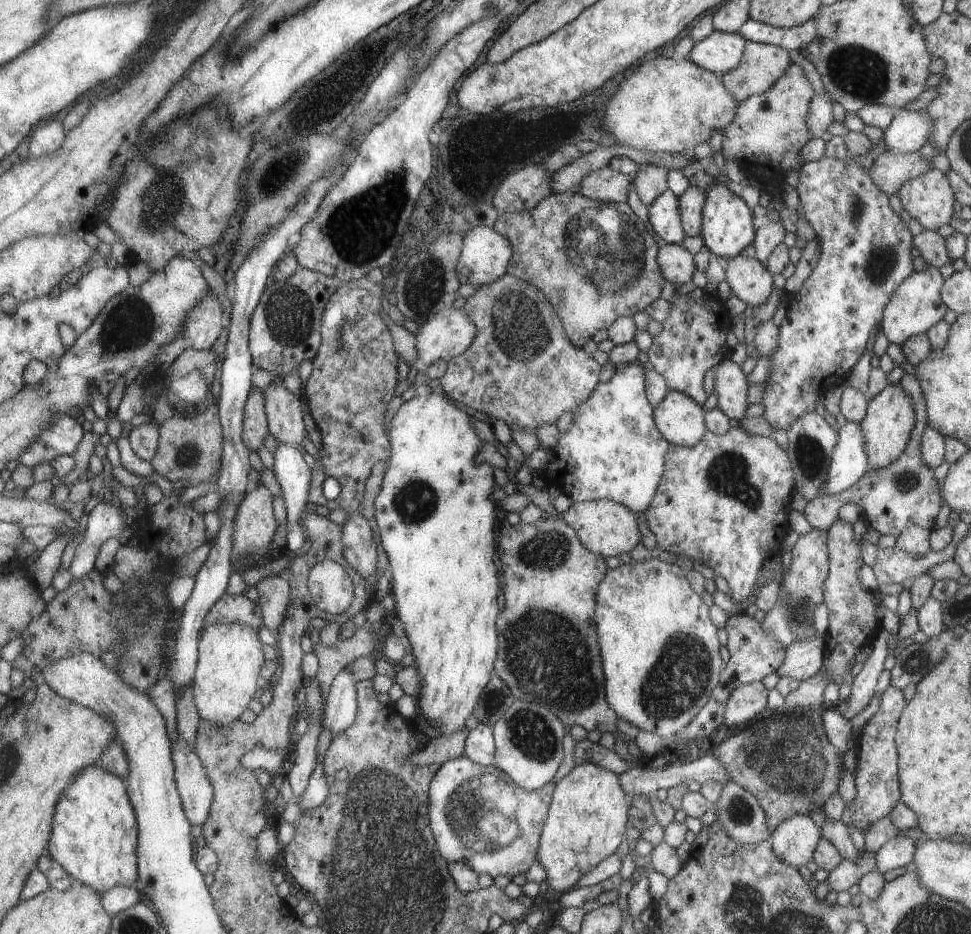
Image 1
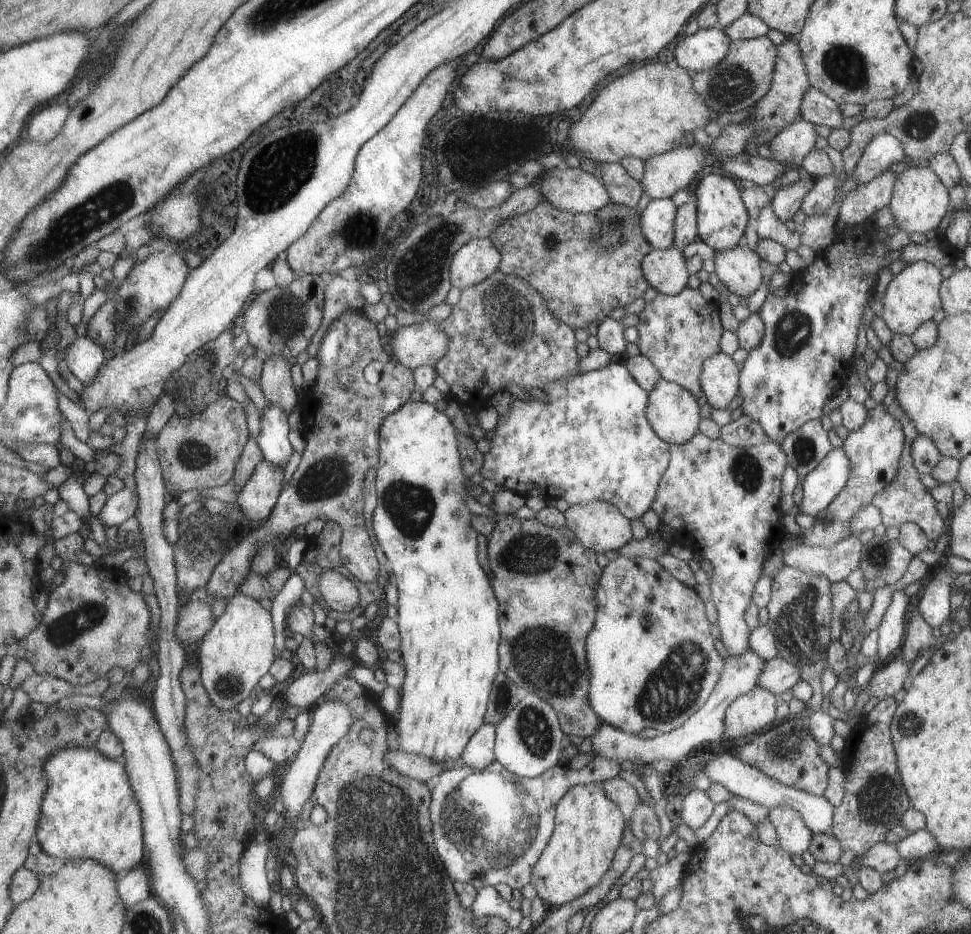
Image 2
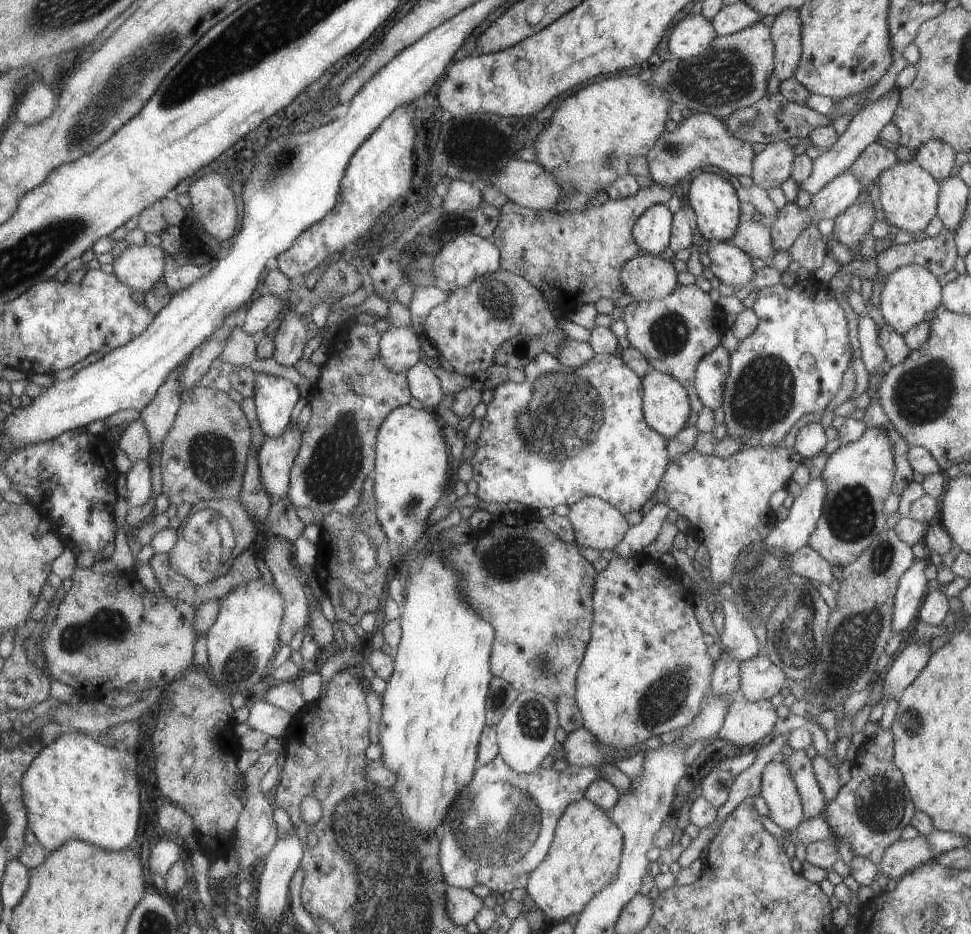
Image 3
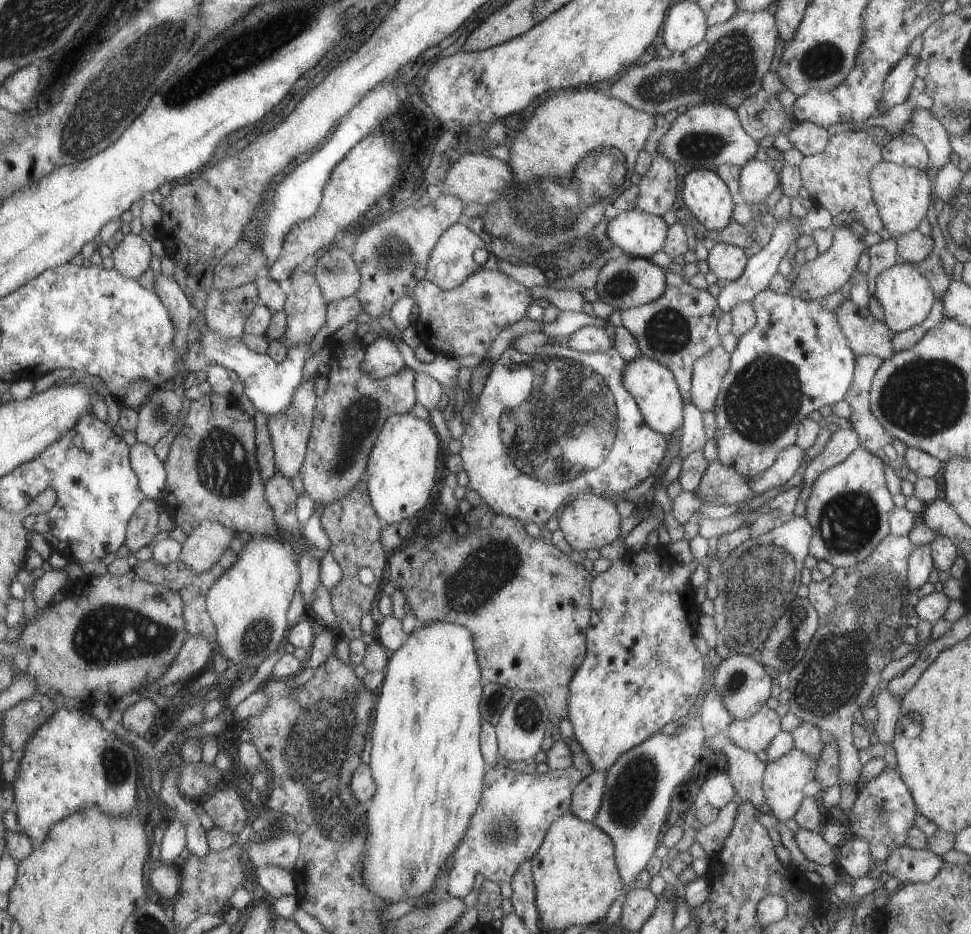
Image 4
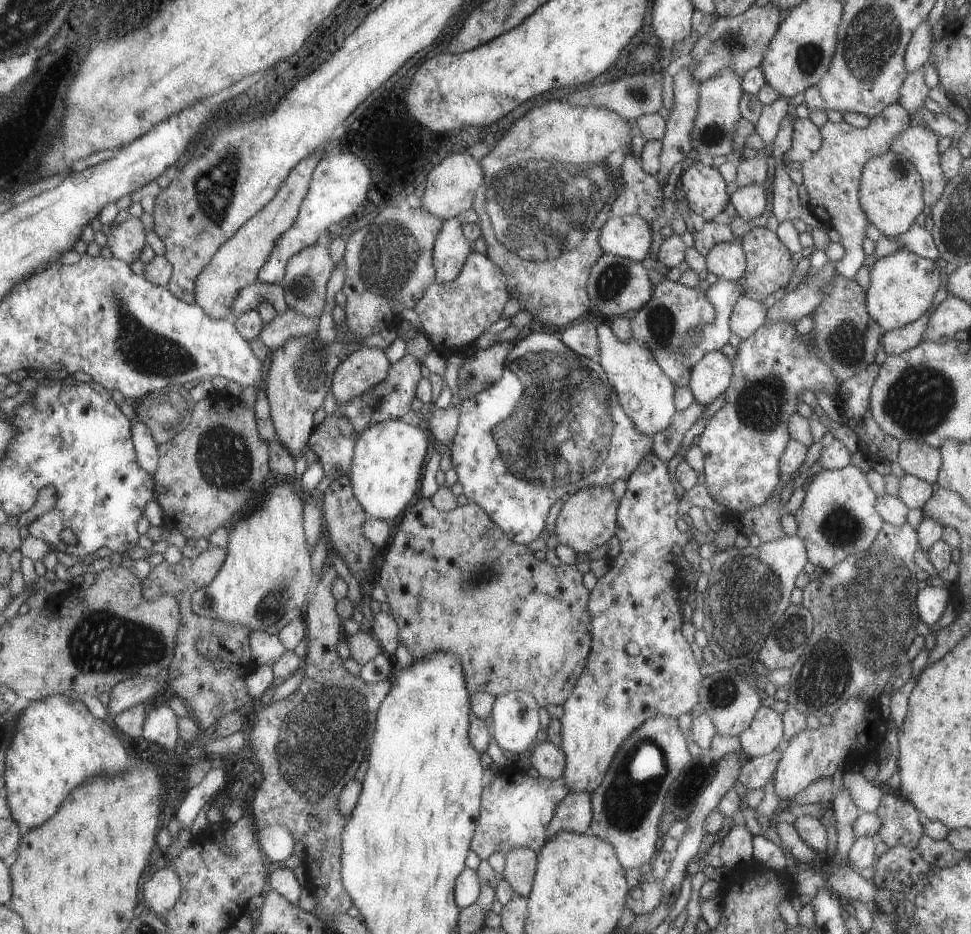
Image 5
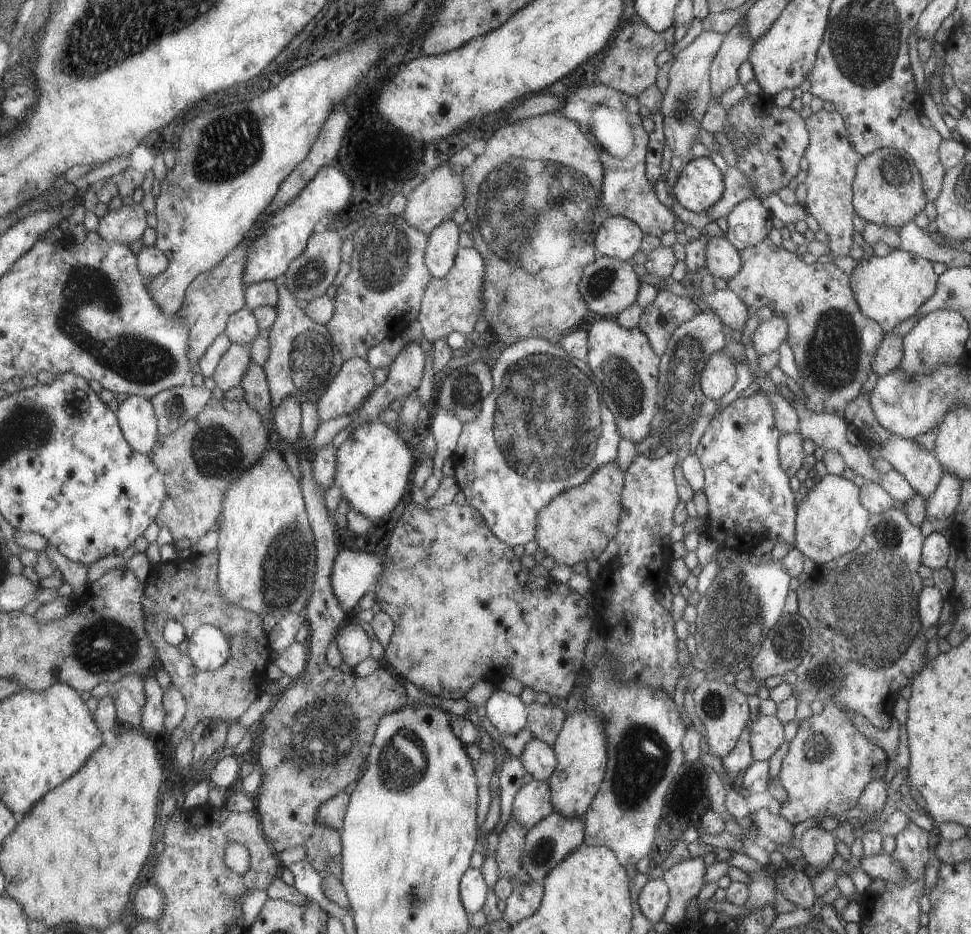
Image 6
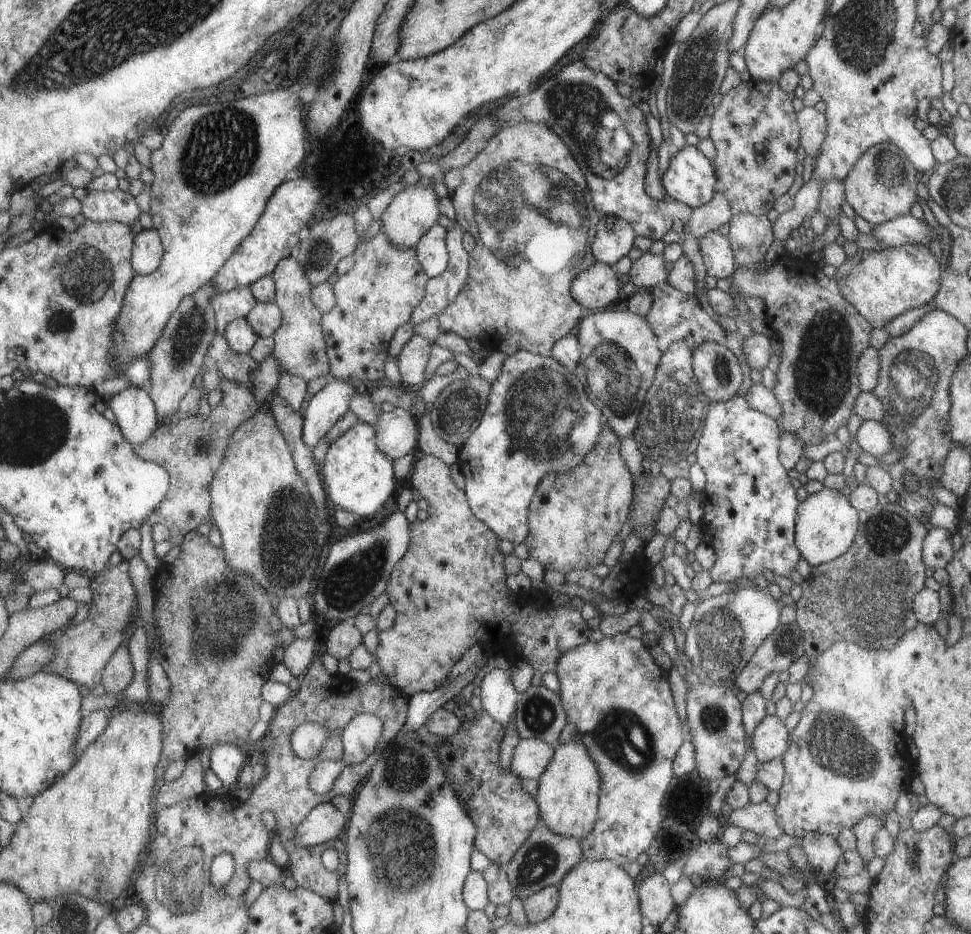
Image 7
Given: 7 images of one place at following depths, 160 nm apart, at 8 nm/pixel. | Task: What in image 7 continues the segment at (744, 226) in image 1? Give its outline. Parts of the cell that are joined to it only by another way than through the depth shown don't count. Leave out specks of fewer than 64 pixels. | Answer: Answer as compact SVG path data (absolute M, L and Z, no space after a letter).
M684 145L670 156L665 171L660 176L664 192L689 208L699 208L713 196L712 161L693 145Z

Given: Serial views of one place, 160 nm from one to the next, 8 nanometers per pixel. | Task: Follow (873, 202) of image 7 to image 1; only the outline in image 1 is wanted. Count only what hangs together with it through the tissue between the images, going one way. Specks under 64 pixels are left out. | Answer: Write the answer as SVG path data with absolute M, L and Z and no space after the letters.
M927 169L923 174L910 178L898 188L902 208L923 229L936 231L948 224L954 216L955 192L943 172Z

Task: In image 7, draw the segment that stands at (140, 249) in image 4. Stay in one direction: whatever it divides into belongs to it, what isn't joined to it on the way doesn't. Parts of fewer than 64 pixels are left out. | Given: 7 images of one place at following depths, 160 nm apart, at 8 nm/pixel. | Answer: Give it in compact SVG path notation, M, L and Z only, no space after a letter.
M115 189L112 191L89 190L81 202L81 212L86 219L97 222L117 221L128 225L138 220L141 208L133 194Z

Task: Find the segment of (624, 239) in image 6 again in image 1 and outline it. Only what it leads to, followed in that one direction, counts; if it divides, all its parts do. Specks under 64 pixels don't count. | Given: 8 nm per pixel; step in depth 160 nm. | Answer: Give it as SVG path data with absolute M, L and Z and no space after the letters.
M667 188L649 206L649 224L653 226L658 240L679 245L685 233L681 226L679 199Z

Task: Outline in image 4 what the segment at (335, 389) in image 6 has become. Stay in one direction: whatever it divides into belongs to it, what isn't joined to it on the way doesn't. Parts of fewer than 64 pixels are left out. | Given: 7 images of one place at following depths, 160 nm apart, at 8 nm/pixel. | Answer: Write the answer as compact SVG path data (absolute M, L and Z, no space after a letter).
M377 337L367 346L367 354L361 361L360 370L374 379L384 379L407 367L406 358L391 339Z

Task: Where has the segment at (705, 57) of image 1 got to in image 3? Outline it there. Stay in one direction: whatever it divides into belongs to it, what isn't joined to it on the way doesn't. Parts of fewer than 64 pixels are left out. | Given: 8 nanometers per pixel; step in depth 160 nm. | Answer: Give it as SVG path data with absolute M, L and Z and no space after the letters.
M701 13L685 14L673 27L667 46L671 58L684 59L706 51L717 36L712 22Z

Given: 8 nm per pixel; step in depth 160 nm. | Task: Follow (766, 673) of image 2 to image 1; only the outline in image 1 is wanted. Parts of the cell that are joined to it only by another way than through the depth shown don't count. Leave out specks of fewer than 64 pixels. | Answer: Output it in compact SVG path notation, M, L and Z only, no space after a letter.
M815 632L807 640L797 640L785 647L785 660L776 674L803 681L815 675L822 668L826 648L825 634Z

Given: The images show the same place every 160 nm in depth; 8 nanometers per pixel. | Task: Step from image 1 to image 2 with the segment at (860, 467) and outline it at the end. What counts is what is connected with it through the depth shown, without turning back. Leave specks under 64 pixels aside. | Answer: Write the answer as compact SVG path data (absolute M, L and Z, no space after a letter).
M842 446L831 449L820 463L804 476L801 502L795 508L802 514L815 518L844 488L845 481L848 480L848 470L849 461Z

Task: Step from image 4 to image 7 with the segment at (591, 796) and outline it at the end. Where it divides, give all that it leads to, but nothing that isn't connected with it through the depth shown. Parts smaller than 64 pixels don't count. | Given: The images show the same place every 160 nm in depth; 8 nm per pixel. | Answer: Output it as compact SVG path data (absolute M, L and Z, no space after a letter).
M541 822L505 867L515 896L523 902L548 886L560 885L567 873L583 859L582 842L578 838L557 834Z

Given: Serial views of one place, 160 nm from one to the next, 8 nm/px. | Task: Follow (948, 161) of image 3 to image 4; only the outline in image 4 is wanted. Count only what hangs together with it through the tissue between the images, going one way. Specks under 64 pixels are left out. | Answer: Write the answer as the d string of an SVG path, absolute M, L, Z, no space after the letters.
M913 107L908 121L902 126L903 134L916 136L926 146L928 151L928 166L938 168L943 166L952 150L949 146L948 134L941 123L926 107Z

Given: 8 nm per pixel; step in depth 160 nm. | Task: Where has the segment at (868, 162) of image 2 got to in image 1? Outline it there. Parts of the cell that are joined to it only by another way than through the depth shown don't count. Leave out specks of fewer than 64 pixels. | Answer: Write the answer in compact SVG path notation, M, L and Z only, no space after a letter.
M894 109L891 122L881 132L885 152L898 155L916 152L926 142L930 124L931 119L920 110Z

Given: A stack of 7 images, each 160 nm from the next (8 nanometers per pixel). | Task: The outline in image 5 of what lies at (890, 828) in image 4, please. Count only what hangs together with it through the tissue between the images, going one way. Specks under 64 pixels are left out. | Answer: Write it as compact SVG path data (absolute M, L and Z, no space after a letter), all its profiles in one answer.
M885 792L874 811L882 822L875 834L876 842L884 842L888 847L901 845L916 850L924 832L917 819L916 807L899 795Z

